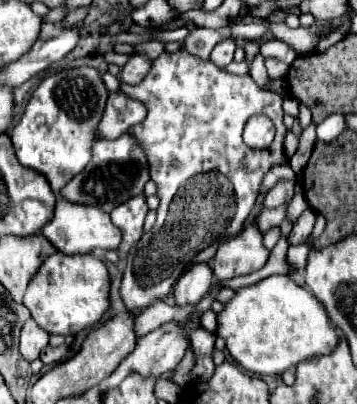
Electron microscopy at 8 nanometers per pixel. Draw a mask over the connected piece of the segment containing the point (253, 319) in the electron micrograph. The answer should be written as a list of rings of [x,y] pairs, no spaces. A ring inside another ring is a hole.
[[[268,276],[252,286],[238,288],[234,292],[234,298],[228,300],[218,314],[218,330],[216,334],[224,338],[226,348],[230,356],[248,372],[252,374],[282,374],[288,368],[294,368],[298,362],[312,358],[312,356],[322,356],[330,354],[334,346],[338,344],[338,332],[330,324],[328,314],[320,306],[320,302],[314,298],[314,294],[300,284],[294,282],[292,276]]]

